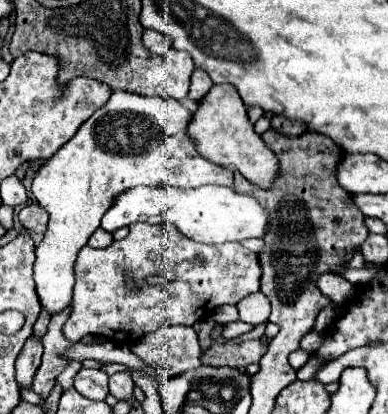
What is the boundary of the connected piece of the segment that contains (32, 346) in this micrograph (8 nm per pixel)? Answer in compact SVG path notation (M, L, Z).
M31 335L31 339L27 339L23 351L17 357L17 383L23 387L31 387L33 375L39 369L41 363L41 355L43 355L43 339L37 335Z

